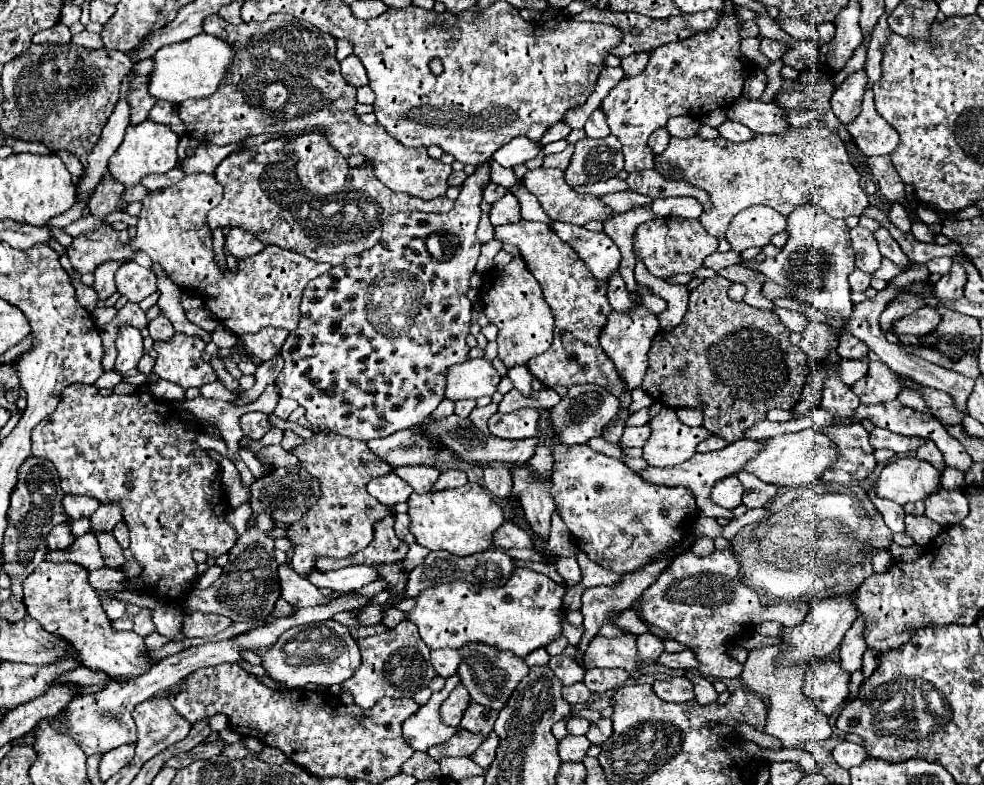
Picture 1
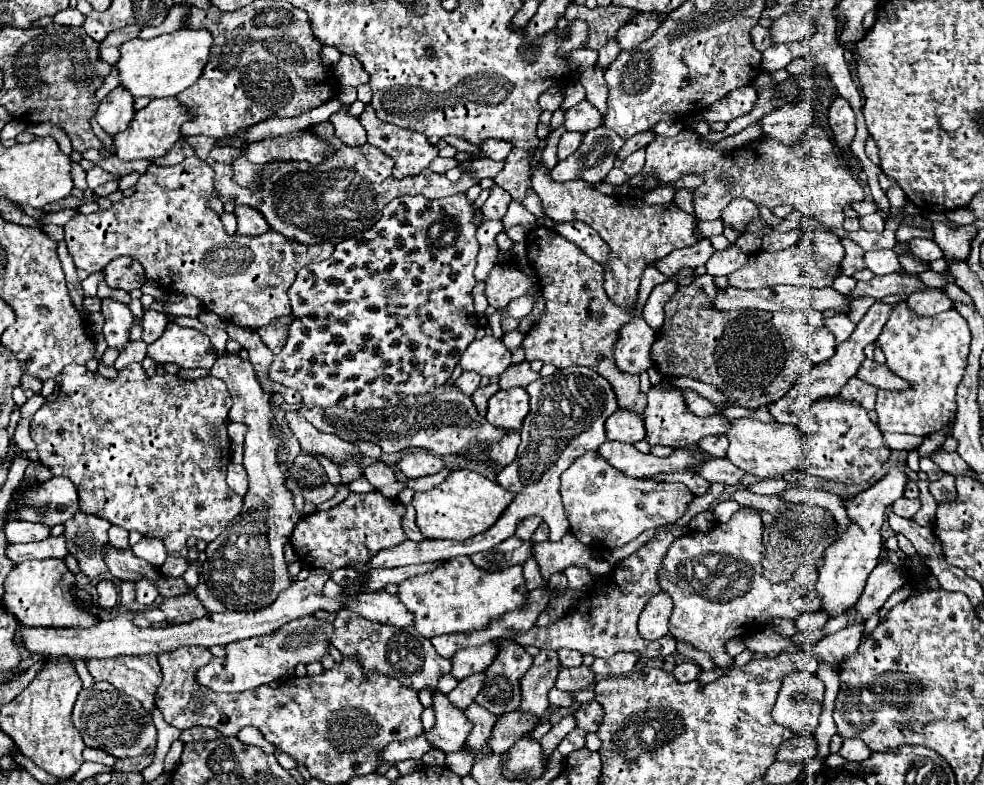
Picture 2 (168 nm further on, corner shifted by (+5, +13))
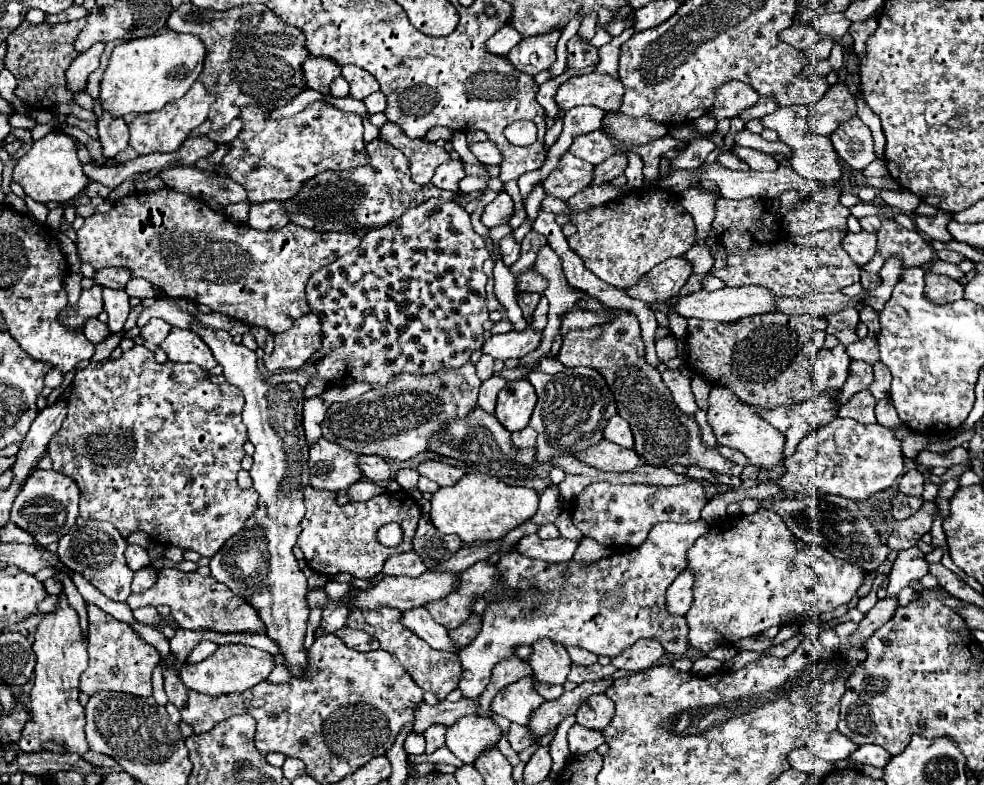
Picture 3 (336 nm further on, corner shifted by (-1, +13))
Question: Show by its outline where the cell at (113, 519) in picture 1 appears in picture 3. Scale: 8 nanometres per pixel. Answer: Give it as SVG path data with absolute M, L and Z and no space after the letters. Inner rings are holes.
M77 518L71 532L67 532L67 536L59 540L57 554L65 566L83 574L107 598L115 602L125 602L131 594L131 580L133 580L133 572L125 562L125 548L127 542L119 534L119 530L113 528L113 524Z

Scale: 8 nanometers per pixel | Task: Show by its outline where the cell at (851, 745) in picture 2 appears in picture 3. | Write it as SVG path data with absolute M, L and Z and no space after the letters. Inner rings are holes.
M865 744L861 746L853 756L851 756L855 762L859 764L869 764L869 766L875 766L875 768L885 768L891 760L891 754L879 746L871 746L871 744Z

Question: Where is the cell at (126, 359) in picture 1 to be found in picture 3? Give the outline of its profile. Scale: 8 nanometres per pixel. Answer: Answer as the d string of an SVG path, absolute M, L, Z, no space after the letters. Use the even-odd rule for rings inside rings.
M103 288L103 308L109 314L109 322L107 326L111 328L111 332L121 332L123 324L129 316L129 296L125 290L111 290L111 288Z

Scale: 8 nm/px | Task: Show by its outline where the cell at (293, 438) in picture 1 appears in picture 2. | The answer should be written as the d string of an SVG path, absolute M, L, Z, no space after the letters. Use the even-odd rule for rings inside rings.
M296 411L286 412L284 419L287 426L293 430L293 436L299 440L303 452L323 454L323 456L331 458L335 464L341 464L349 456L359 456L361 454L353 444L341 440L339 436L319 432L312 424L305 422Z

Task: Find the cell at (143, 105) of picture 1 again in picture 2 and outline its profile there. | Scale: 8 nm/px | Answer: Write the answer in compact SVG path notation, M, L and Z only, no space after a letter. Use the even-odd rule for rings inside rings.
M117 86L115 90L111 90L105 96L105 100L99 104L95 114L99 126L111 136L125 130L135 114L133 102L135 98L129 96L129 90L125 90L123 86Z

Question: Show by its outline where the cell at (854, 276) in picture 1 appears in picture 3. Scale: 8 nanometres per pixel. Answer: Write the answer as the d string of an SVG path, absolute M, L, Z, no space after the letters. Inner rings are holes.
M861 230L859 234L847 234L843 240L843 250L857 262L857 266L865 266L873 254L875 254L875 244L877 244L877 234Z

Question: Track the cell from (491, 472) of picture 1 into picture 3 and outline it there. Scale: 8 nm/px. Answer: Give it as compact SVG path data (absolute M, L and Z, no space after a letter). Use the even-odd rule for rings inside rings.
M531 426L513 432L511 438L513 438L513 444L515 444L517 448L533 448L533 446L537 444L537 432L535 432Z

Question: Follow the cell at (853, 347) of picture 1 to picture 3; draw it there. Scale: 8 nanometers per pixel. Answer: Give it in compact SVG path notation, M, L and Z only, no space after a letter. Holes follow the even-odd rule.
M845 308L837 314L829 314L825 316L827 320L827 334L833 334L843 346L849 346L853 342L857 342L857 334L855 328L859 324L859 312L855 308Z

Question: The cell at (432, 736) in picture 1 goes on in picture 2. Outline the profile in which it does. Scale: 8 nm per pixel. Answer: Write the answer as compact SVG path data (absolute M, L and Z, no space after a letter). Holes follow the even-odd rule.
M439 690L433 692L433 710L435 710L435 726L429 732L423 732L427 742L441 748L443 752L457 752L463 748L469 728L473 728L471 720L463 714L463 710L453 708L447 696Z

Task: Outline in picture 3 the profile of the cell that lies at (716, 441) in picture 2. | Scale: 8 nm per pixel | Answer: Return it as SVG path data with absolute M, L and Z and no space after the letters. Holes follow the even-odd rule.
M719 446L719 452L721 452L725 458L729 458L731 462L739 464L739 466L747 466L747 464L749 464L749 460L747 460L739 450L731 450L731 448L725 448L725 446Z

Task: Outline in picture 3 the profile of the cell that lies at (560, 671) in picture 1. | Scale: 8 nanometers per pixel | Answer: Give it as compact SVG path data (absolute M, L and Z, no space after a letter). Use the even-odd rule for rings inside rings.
M567 646L567 652L571 656L571 660L579 666L589 666L589 664L595 664L597 662L597 656L591 654L589 650L583 650L579 646Z

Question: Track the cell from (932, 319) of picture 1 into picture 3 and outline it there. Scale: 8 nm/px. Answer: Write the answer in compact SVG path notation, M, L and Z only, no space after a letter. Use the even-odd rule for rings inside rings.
M925 272L925 292L927 298L935 304L951 304L963 298L963 284L949 276L941 276L935 272Z

